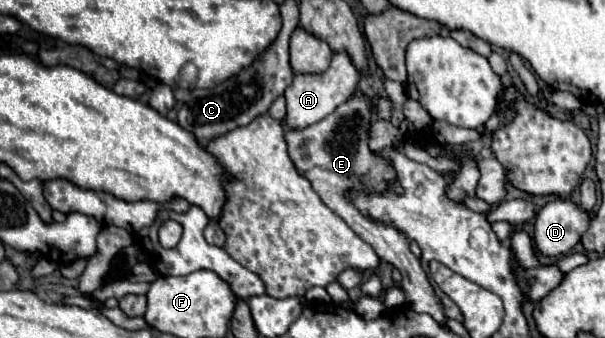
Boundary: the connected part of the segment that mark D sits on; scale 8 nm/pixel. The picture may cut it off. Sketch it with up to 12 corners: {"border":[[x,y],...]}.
{"border":[[569,199],[547,203],[535,219],[543,257],[569,253],[589,215]]}

